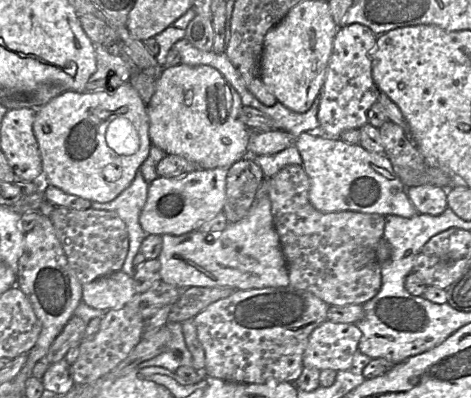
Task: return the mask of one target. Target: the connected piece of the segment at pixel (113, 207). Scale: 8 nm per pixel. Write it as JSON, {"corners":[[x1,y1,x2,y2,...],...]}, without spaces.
{"corners":[[139,172,133,181,113,200,107,203,92,202,91,209,114,211,125,223,128,233,128,253,121,271,133,277,133,259,140,251,140,246,147,235,139,223,139,216,147,199,149,184]]}

